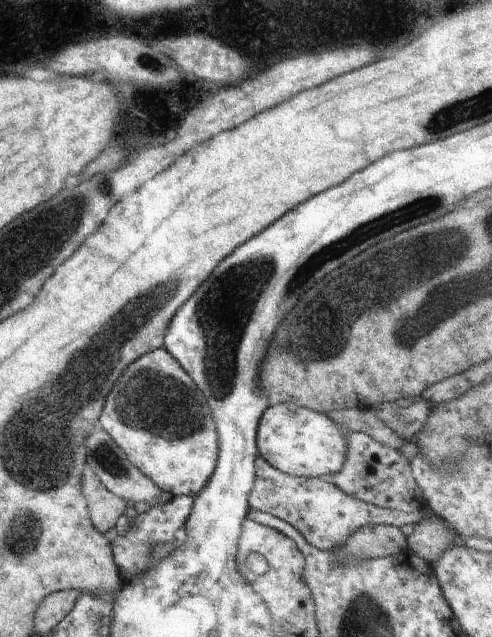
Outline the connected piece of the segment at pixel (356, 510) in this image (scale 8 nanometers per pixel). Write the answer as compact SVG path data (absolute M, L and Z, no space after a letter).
M261 455L257 456L255 465L256 477L253 491L249 493L249 507L285 521L297 529L309 545L319 550L337 549L339 543L343 545L351 533L363 527L391 525L400 529L407 524L419 525L421 521L425 521L425 517L431 517L432 510L427 506L409 513L386 509L343 493L328 478L305 478L283 473L269 465Z

